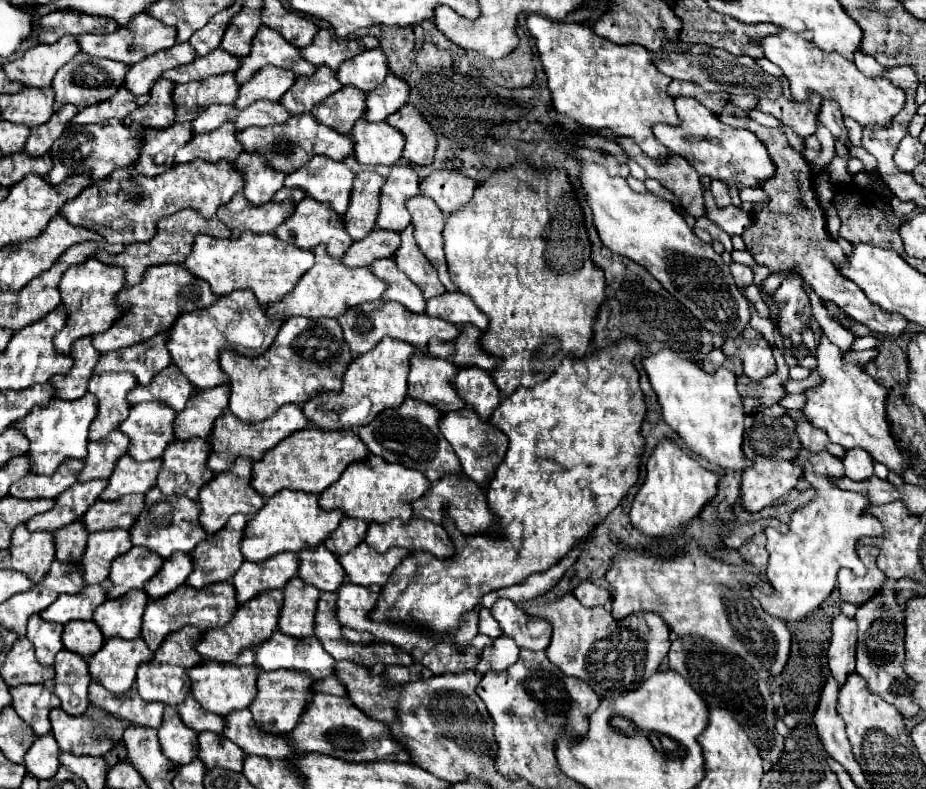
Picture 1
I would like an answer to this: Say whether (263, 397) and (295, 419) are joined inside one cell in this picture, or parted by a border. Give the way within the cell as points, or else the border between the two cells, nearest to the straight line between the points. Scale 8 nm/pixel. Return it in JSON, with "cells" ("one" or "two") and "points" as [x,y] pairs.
{"cells":"two","points":[[228,409],[244,423],[262,423],[268,417],[274,416],[275,412],[278,412],[279,408],[282,408],[285,404],[295,403],[301,406]]}

